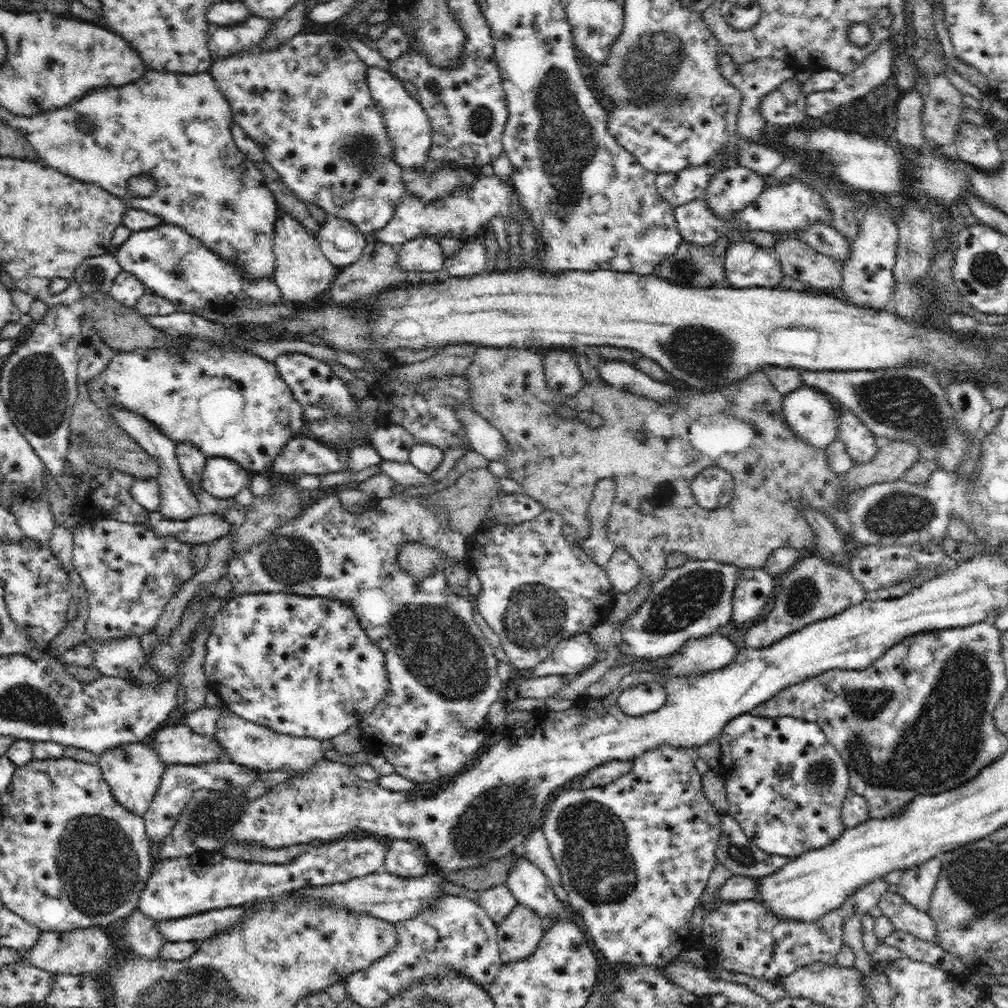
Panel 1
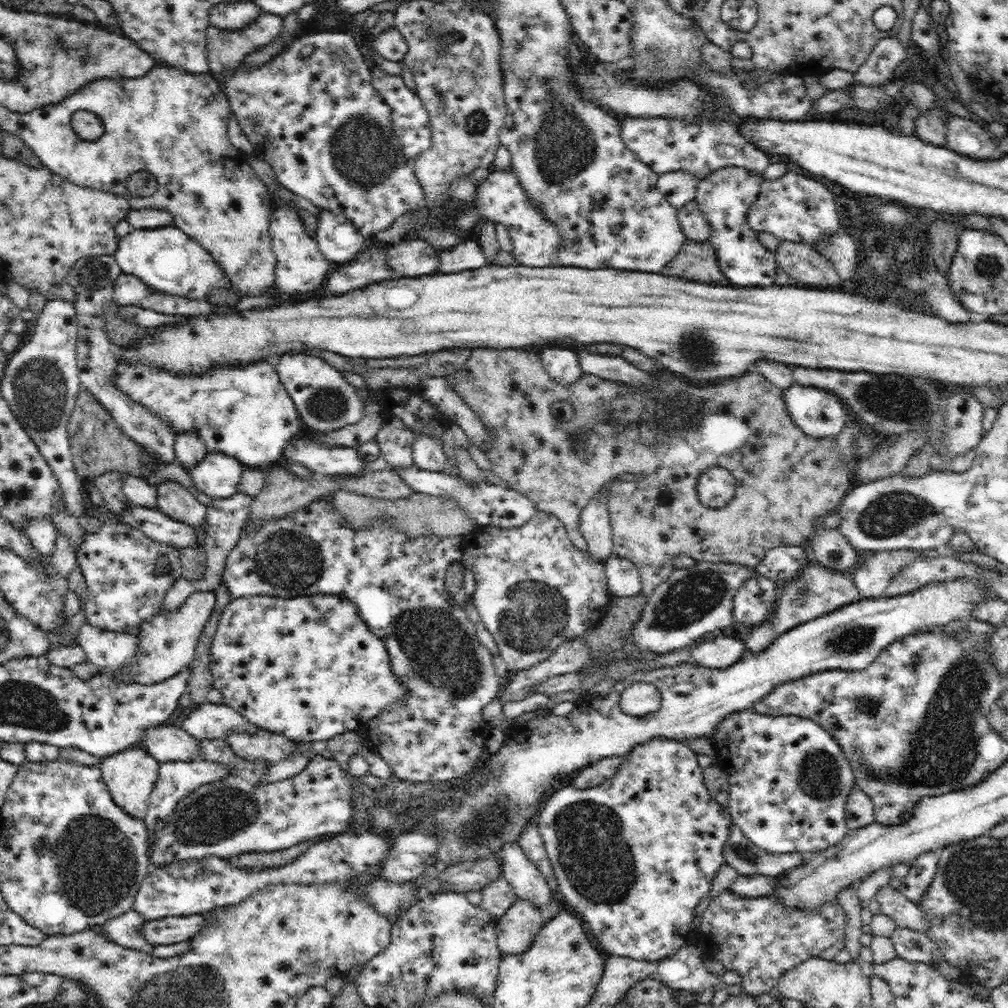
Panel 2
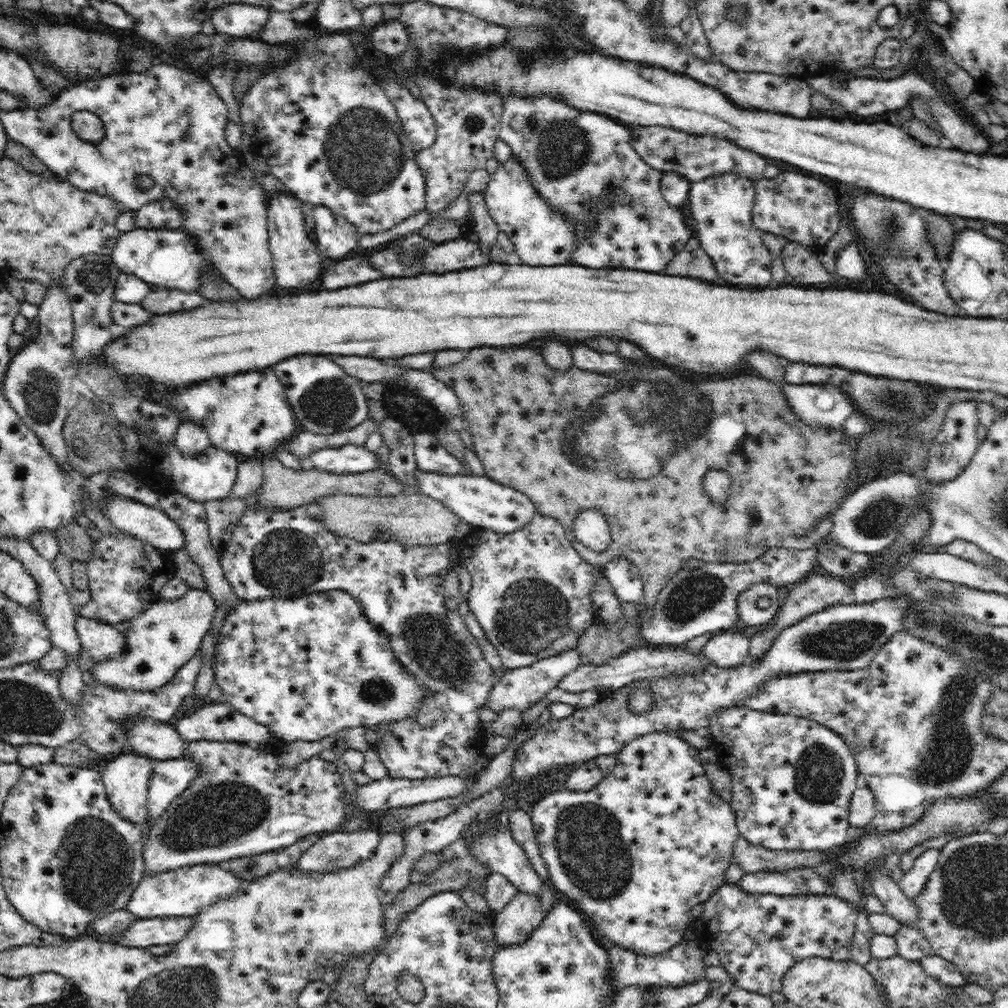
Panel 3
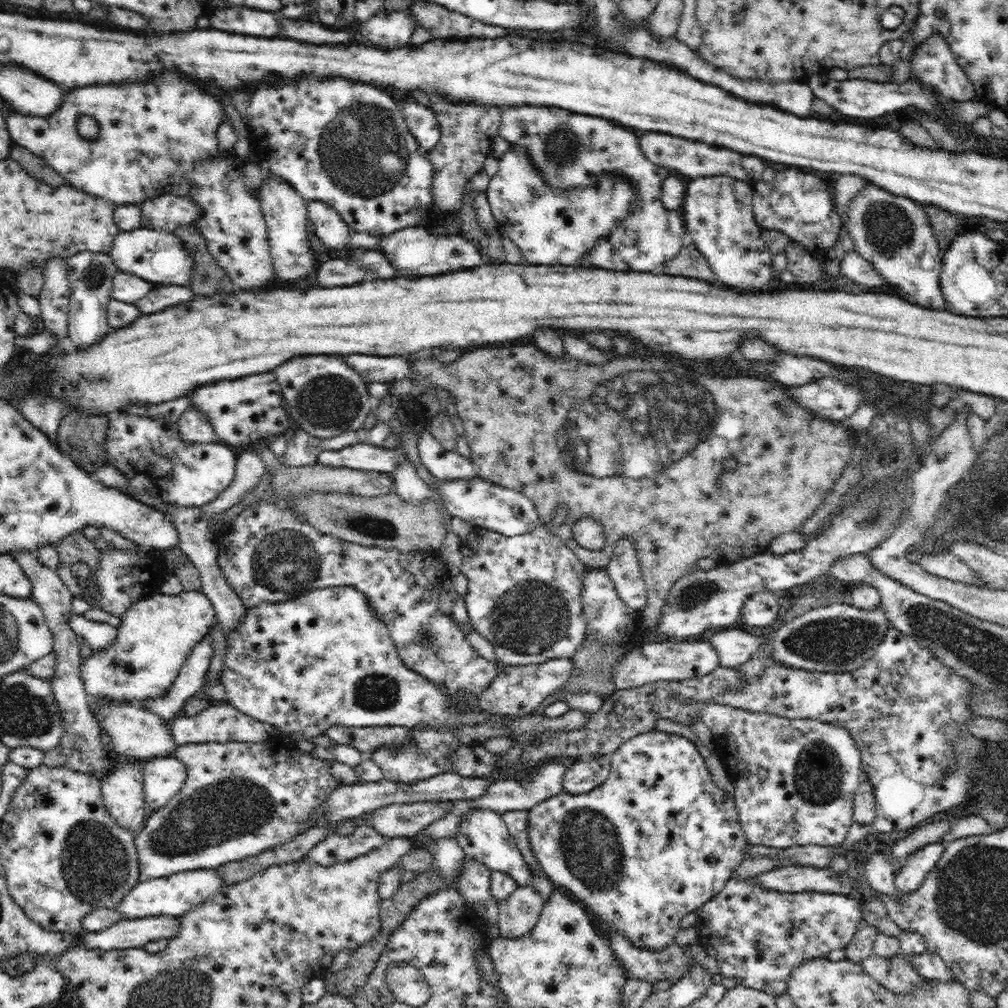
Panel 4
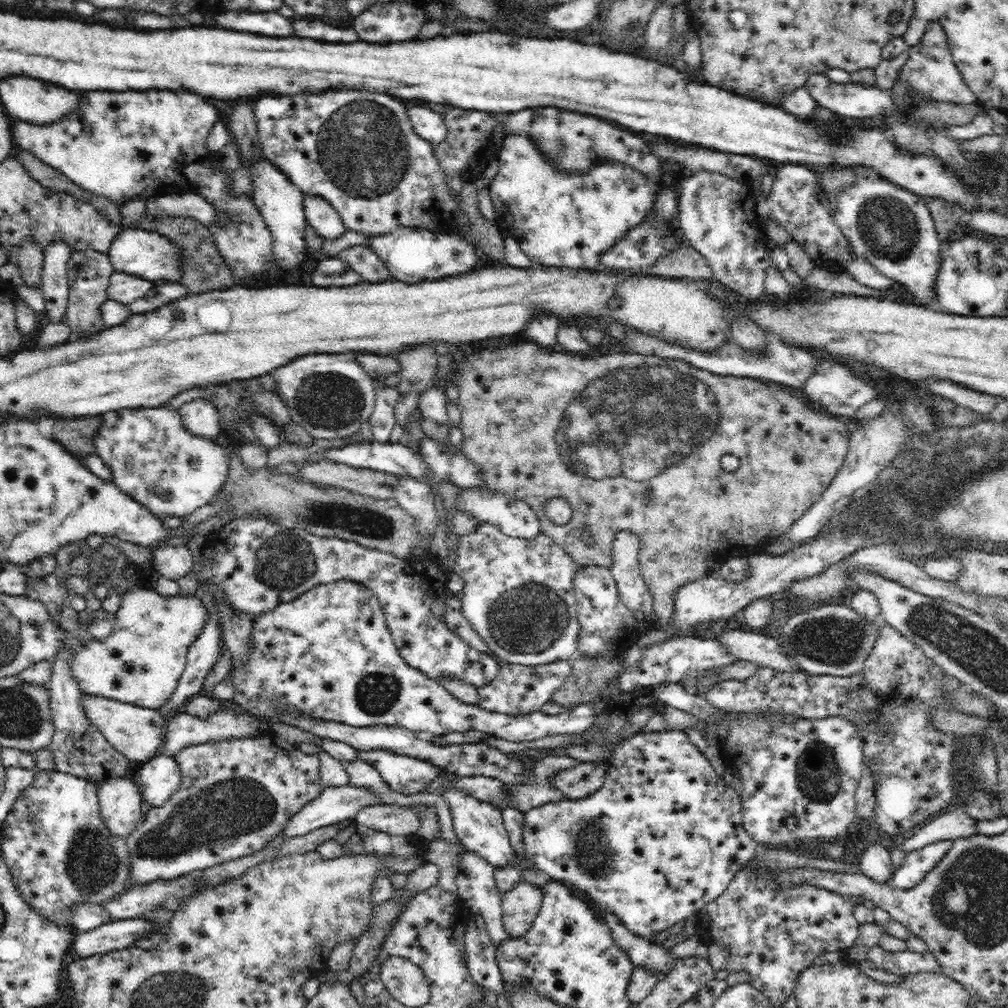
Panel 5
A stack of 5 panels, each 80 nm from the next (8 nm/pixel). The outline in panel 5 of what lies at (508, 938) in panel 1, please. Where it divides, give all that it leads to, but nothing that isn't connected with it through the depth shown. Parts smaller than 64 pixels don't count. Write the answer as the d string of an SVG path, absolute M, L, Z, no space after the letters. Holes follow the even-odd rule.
M525 880L501 897L502 924L510 937L519 937L531 929L543 901L543 889Z

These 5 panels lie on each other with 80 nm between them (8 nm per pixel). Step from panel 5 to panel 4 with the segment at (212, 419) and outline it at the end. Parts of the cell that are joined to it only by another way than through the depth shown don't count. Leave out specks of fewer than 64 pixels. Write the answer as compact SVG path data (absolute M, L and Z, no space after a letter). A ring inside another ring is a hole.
M188 407L179 416L178 437L186 443L209 443L213 442L214 427L206 414L198 409Z

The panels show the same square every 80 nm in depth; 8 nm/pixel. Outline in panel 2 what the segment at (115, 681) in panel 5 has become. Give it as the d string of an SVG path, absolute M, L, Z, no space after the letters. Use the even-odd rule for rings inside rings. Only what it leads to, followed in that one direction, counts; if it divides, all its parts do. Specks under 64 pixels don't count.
M194 591L173 613L162 608L159 613L148 618L139 626L137 653L132 662L112 671L112 676L120 682L154 685L180 674L192 662L196 642L204 630L204 624L207 624L215 610L214 602L214 591Z

